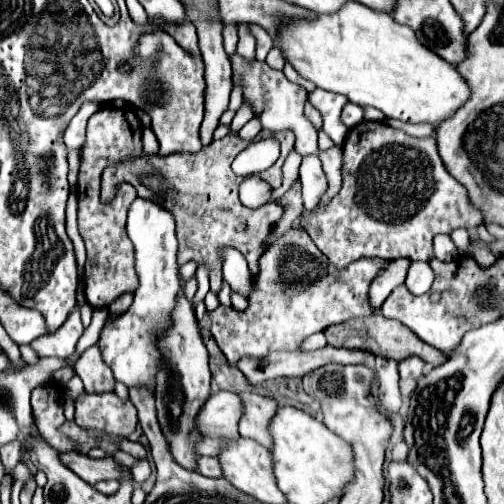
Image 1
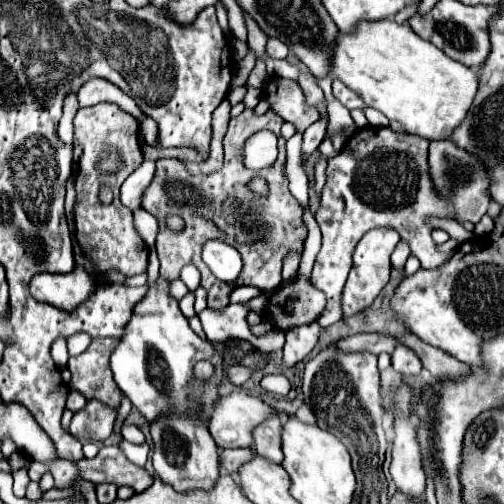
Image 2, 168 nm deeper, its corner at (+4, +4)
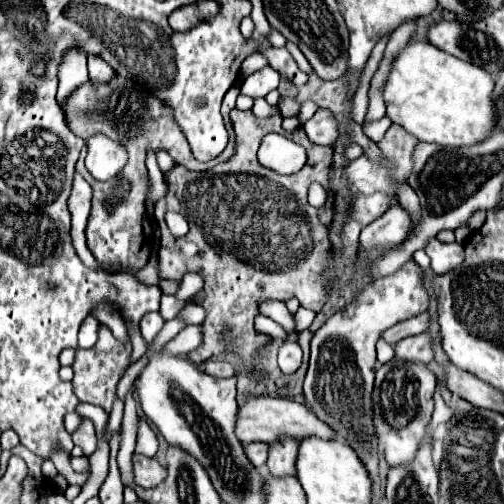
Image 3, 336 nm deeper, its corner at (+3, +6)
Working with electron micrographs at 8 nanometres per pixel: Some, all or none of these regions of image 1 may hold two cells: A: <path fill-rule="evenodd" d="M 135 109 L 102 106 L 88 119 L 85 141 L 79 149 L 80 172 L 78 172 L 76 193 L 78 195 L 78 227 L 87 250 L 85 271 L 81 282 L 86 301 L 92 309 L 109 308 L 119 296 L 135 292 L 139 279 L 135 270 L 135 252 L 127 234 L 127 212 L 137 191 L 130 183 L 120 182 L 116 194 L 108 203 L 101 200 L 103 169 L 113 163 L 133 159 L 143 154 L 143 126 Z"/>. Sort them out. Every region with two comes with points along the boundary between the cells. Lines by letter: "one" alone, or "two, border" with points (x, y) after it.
A: one

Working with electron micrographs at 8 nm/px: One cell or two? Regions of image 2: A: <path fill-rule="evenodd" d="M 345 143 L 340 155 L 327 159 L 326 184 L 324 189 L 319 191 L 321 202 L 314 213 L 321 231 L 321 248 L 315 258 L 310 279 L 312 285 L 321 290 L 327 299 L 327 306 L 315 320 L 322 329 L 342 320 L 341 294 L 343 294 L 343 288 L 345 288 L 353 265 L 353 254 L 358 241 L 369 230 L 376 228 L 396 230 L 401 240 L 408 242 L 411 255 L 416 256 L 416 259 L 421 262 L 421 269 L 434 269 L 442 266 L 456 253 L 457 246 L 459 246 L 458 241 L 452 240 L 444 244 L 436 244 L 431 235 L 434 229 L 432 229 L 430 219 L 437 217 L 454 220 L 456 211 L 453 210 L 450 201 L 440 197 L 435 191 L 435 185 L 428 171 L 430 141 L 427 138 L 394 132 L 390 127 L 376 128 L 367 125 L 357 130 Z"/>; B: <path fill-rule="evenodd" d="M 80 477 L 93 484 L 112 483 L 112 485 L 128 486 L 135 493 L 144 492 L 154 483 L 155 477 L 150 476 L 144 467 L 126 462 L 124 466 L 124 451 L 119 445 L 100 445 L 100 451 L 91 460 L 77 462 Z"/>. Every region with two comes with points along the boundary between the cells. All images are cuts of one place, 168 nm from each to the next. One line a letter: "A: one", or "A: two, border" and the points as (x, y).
A: one
B: one

